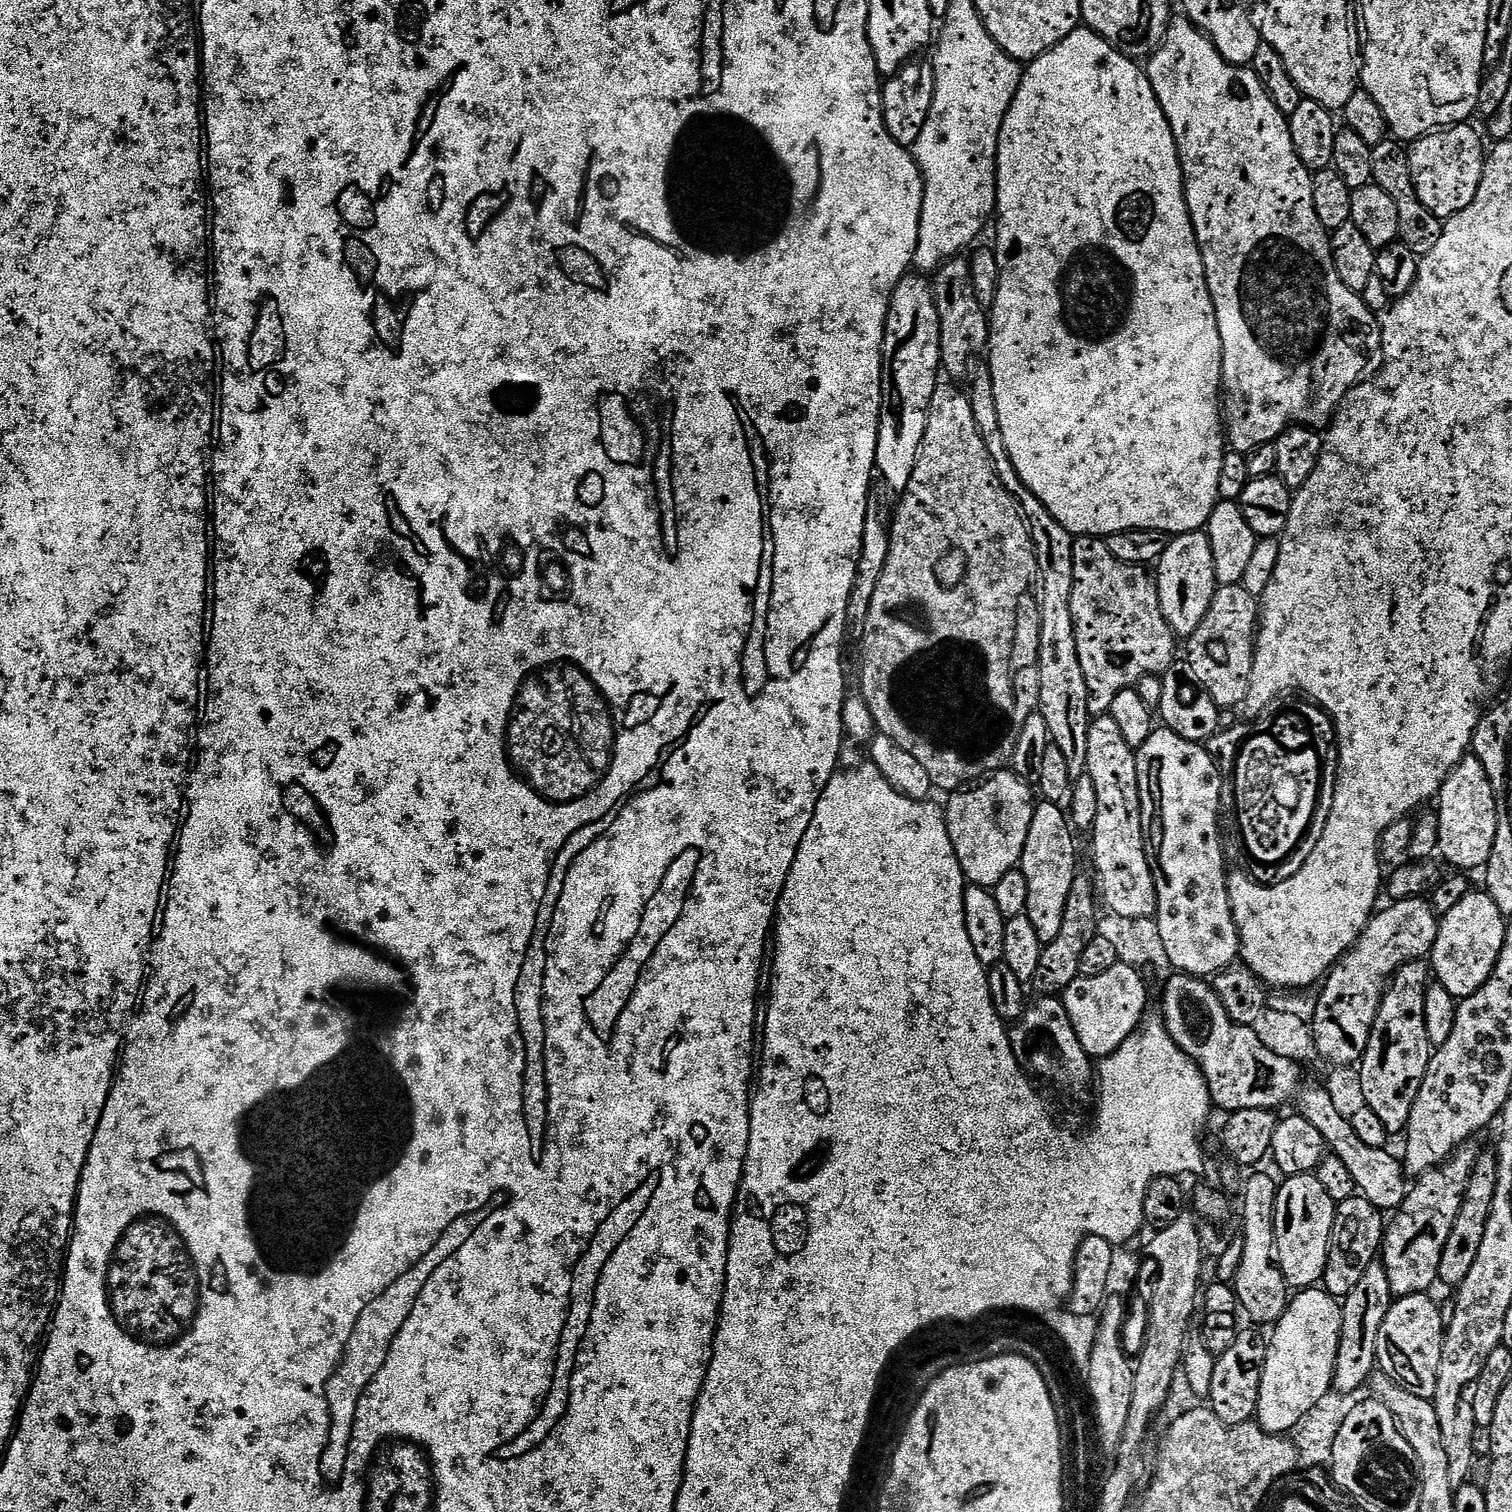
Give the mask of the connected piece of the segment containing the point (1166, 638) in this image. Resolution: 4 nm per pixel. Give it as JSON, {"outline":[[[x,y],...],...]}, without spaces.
{"outline":[[[1082,536],[1072,541],[1072,565],[1074,566],[1074,586],[1072,587],[1072,617],[1074,618],[1074,630],[1078,642],[1078,658],[1082,662],[1082,674],[1086,674],[1088,691],[1091,693],[1088,698],[1088,711],[1092,714],[1104,714],[1109,711],[1112,700],[1123,688],[1131,688],[1136,685],[1143,676],[1160,676],[1173,667],[1176,656],[1177,637],[1174,635],[1171,626],[1166,622],[1162,614],[1162,606],[1158,598],[1155,579],[1139,563],[1127,564],[1119,561],[1107,549],[1105,541],[1095,536]]]}

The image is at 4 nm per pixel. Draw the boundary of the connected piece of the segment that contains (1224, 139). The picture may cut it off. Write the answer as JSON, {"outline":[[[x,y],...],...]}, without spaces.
{"outline":[[[1180,14],[1169,19],[1168,29],[1162,43],[1146,60],[1148,81],[1170,122],[1174,134],[1176,149],[1180,155],[1180,165],[1184,171],[1184,193],[1188,203],[1188,213],[1196,231],[1196,241],[1200,244],[1200,253],[1204,263],[1206,282],[1218,322],[1218,334],[1222,338],[1222,420],[1226,425],[1226,440],[1236,452],[1251,453],[1261,444],[1271,444],[1286,428],[1295,425],[1321,426],[1331,421],[1335,411],[1340,407],[1345,394],[1361,383],[1364,371],[1368,368],[1368,359],[1372,351],[1377,351],[1380,342],[1380,324],[1377,313],[1364,304],[1364,297],[1359,292],[1352,292],[1343,284],[1335,270],[1331,258],[1330,232],[1318,222],[1314,210],[1312,194],[1312,177],[1310,169],[1299,160],[1291,141],[1289,117],[1284,116],[1270,98],[1268,92],[1251,67],[1226,60],[1220,55],[1219,48],[1212,42],[1212,37],[1204,35],[1187,16]]]}

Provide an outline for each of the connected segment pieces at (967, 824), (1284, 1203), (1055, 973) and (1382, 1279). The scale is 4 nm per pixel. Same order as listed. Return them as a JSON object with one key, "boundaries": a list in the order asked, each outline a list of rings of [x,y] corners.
{"boundaries":[[[[1001,770],[967,790],[949,795],[947,800],[948,833],[965,881],[977,888],[995,888],[1011,868],[1019,865],[1026,846],[1034,807],[1027,782],[1019,780],[1012,770]]],[[[1315,1175],[1289,1176],[1276,1189],[1276,1263],[1293,1289],[1319,1285],[1324,1278],[1336,1204]]],[[[1078,874],[1074,878],[1074,886],[1070,886],[1070,898],[1066,898],[1066,914],[1062,914],[1062,930],[1058,930],[1058,938],[1054,942],[1043,945],[1038,958],[1038,970],[1031,982],[1033,989],[1041,996],[1056,996],[1080,977],[1082,954],[1086,946],[1097,936],[1096,904],[1098,908],[1098,888],[1091,875]]],[[[1373,1262],[1366,1266],[1366,1274],[1348,1296],[1343,1297],[1342,1307],[1342,1334],[1338,1346],[1338,1358],[1334,1366],[1333,1389],[1340,1392],[1356,1392],[1360,1387],[1367,1385],[1377,1371],[1376,1343],[1378,1330],[1382,1330],[1382,1322],[1390,1310],[1393,1302],[1392,1287],[1383,1263]]]]}

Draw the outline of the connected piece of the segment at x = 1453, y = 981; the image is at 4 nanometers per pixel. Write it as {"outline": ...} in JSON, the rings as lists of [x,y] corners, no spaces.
{"outline":[[[1469,890],[1452,910],[1439,917],[1438,938],[1430,953],[1430,972],[1435,983],[1446,986],[1446,990],[1450,990],[1450,994],[1456,997],[1457,1001],[1462,1001],[1470,994],[1474,994],[1486,983],[1498,962],[1498,954],[1502,954],[1506,917],[1498,910],[1494,898],[1490,898],[1487,891],[1479,891]]]}

